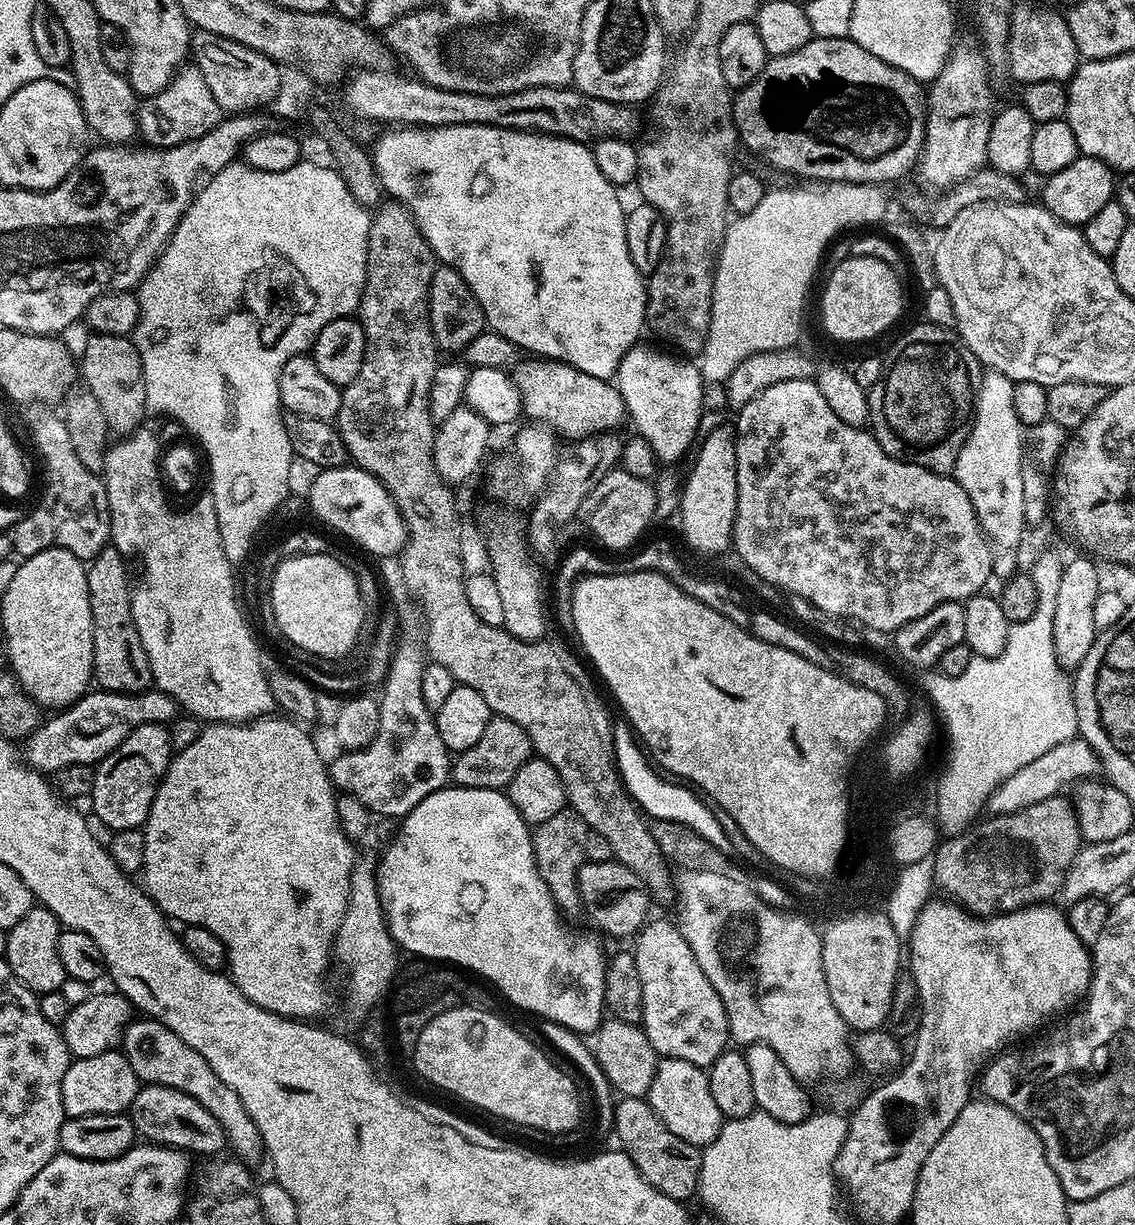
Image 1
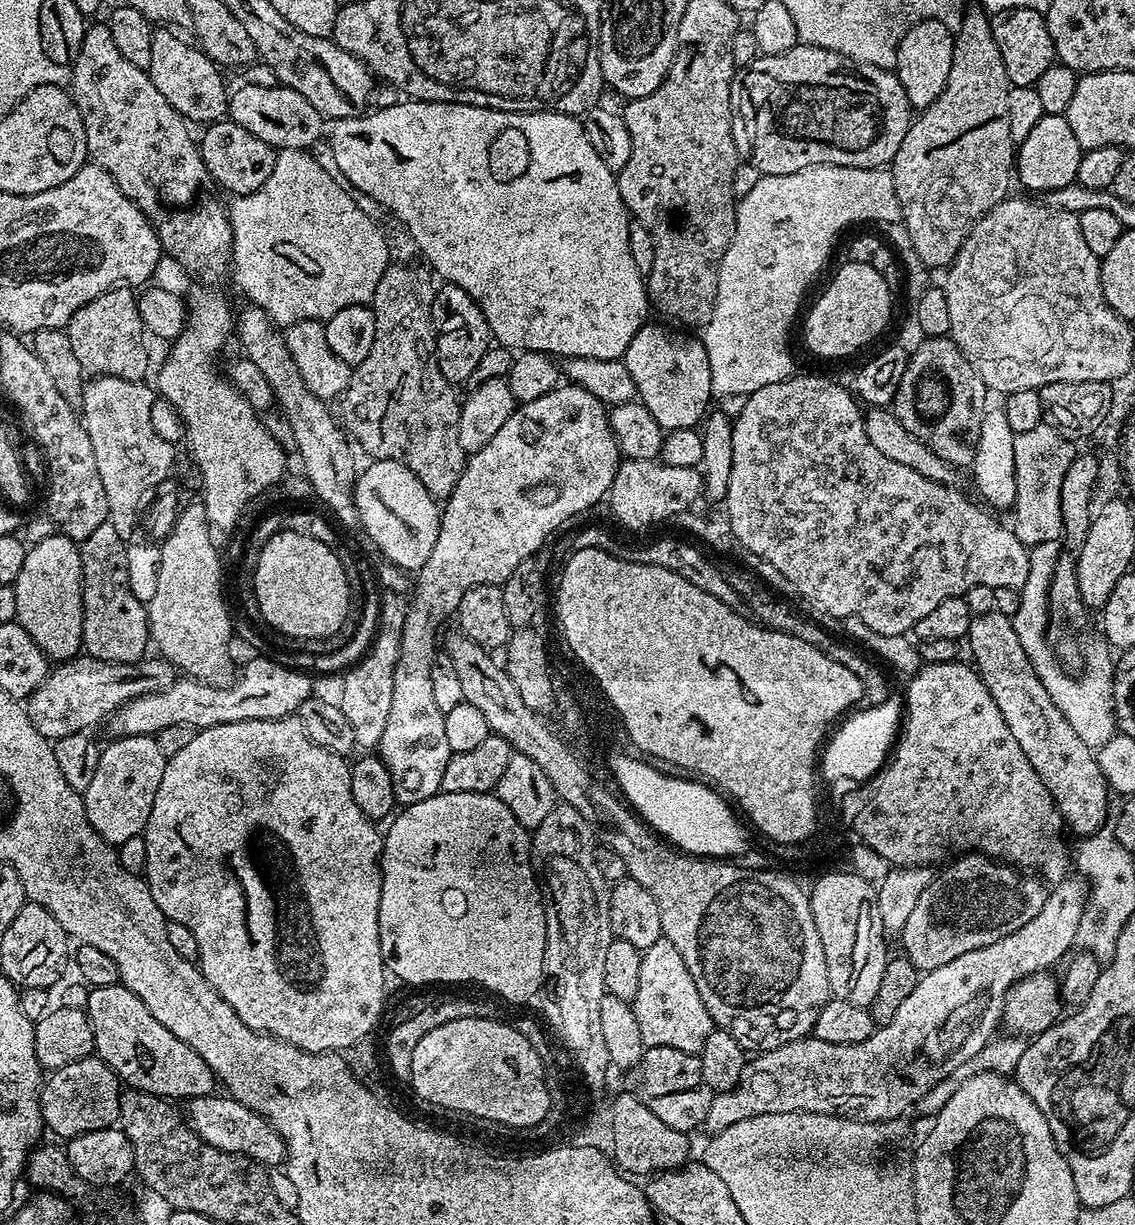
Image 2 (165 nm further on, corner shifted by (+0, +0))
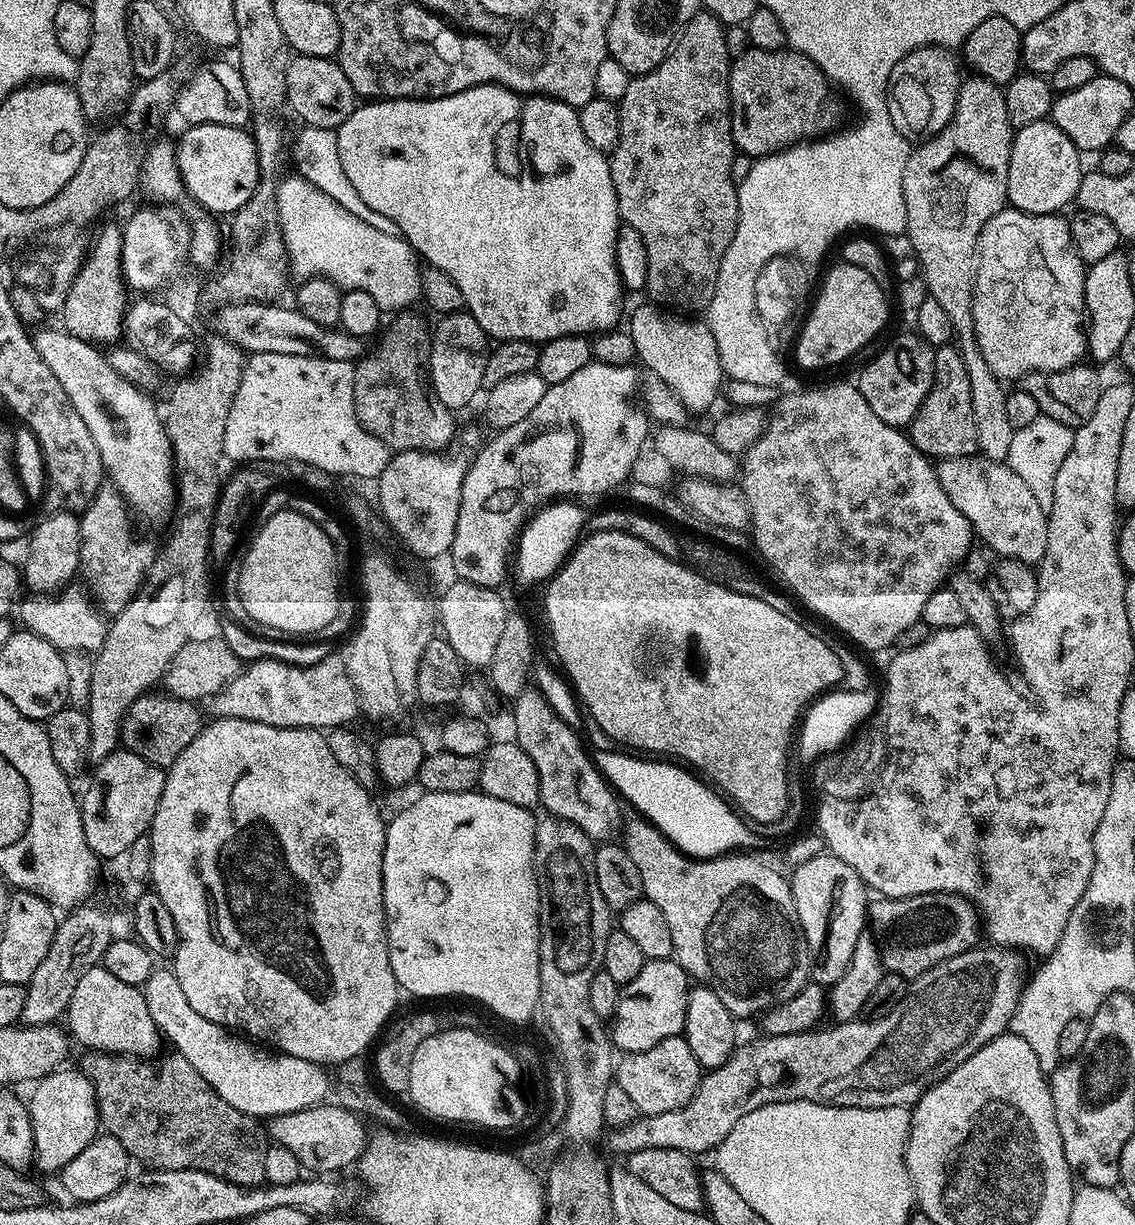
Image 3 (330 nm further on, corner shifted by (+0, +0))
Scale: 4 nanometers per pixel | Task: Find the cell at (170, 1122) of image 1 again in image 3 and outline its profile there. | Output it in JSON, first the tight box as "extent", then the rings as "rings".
{"extent":[266,1102,370,1174],"rings":[[[321,1102],[312,1108],[296,1113],[271,1117],[266,1132],[273,1145],[290,1150],[298,1158],[301,1169],[312,1174],[336,1174],[339,1168],[348,1168],[357,1163],[364,1154],[370,1132],[364,1129],[365,1121],[355,1112],[340,1107],[335,1102]]]}

